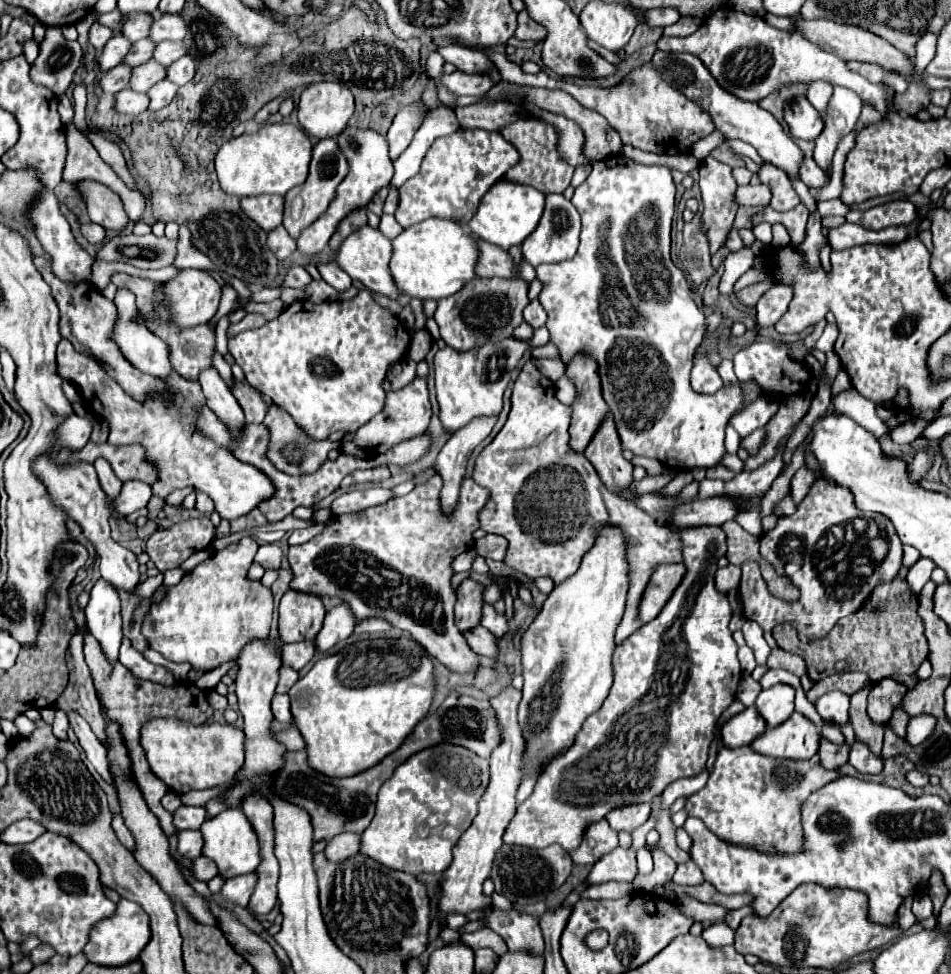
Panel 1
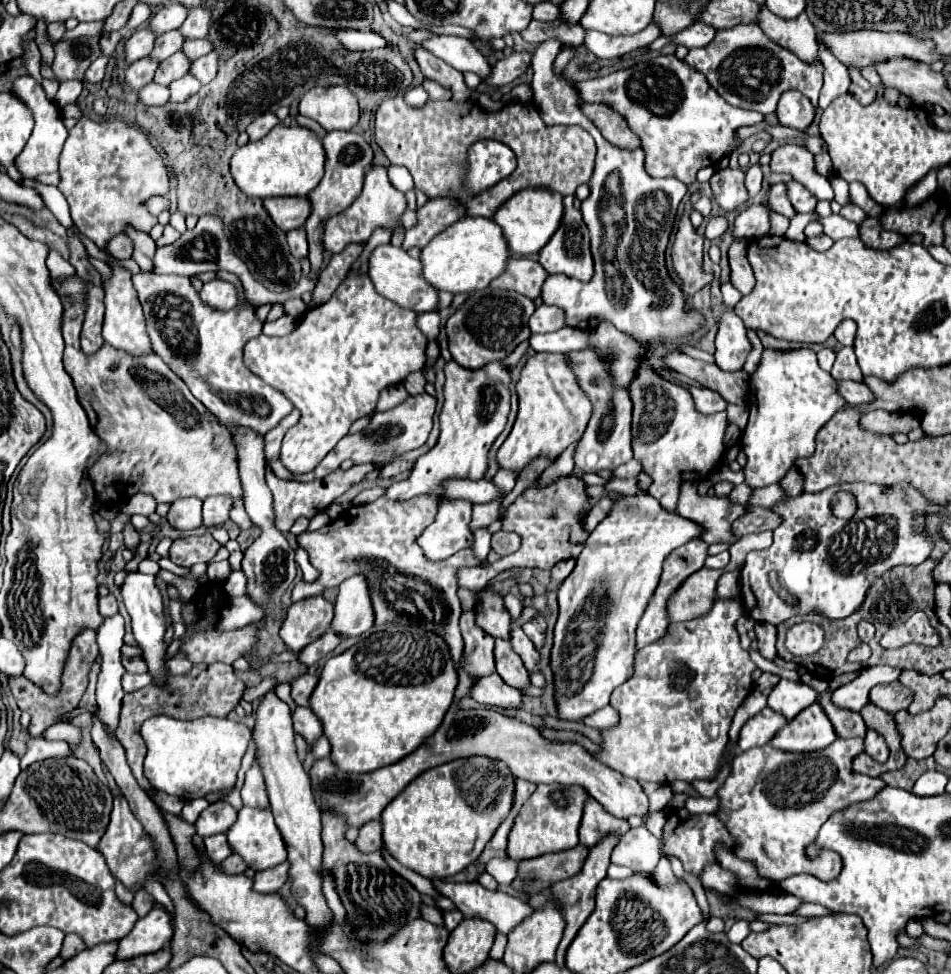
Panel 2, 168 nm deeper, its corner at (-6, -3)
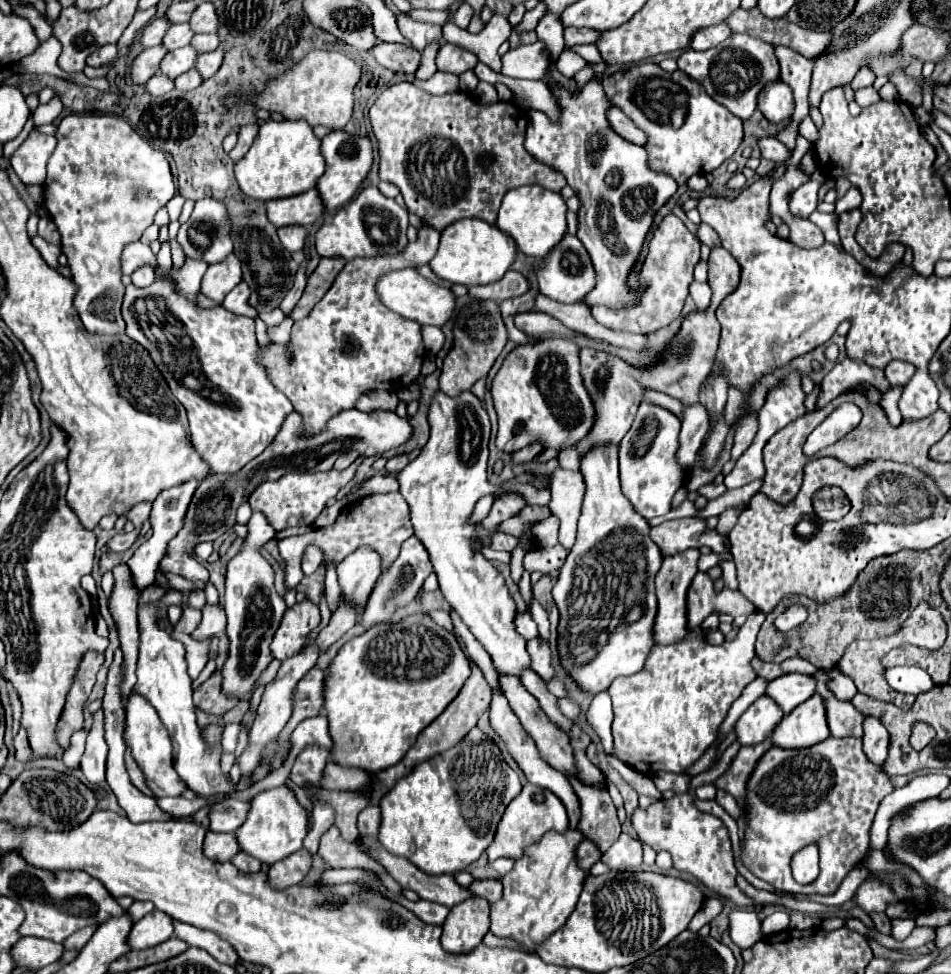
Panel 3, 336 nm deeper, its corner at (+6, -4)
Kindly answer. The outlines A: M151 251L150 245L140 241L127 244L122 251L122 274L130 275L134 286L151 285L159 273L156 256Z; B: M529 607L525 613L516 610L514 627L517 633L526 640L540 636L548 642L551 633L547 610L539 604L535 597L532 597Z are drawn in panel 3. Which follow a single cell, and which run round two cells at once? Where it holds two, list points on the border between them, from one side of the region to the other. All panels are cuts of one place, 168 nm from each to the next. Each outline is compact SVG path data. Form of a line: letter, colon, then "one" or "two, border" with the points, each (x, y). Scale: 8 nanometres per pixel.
A: two, border (156, 273), (150, 265), (141, 265), (130, 276)
B: two, border (527, 611), (534, 621), (539, 635)

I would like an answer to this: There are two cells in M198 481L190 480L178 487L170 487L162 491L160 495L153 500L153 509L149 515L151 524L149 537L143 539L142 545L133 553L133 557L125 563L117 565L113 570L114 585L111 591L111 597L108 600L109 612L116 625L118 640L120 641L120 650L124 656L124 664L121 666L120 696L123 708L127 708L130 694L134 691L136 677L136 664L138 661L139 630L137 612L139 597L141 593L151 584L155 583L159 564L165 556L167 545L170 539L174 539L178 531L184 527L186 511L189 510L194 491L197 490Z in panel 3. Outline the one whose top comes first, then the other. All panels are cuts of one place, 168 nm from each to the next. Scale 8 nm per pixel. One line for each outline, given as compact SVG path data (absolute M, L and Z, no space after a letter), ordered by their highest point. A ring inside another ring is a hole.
M190 480L178 487L170 487L168 490L162 491L153 500L153 509L151 509L148 518L151 524L151 534L143 539L142 545L136 549L133 557L126 562L126 566L129 566L130 574L134 577L134 584L138 587L138 590L143 592L144 589L155 583L159 564L165 556L167 545L170 539L174 539L177 532L184 527L186 511L189 510L189 504L197 487L198 481Z
M125 563L117 565L113 570L114 585L111 591L111 597L108 600L109 612L116 625L118 640L120 641L120 650L124 656L124 664L121 666L121 682L120 682L120 696L123 708L127 708L129 703L130 694L134 691L136 677L136 664L138 661L138 645L139 645L139 630L137 620L137 612L139 605L139 597L141 597L142 591L138 590L138 587L134 584L134 577L131 576L129 566Z

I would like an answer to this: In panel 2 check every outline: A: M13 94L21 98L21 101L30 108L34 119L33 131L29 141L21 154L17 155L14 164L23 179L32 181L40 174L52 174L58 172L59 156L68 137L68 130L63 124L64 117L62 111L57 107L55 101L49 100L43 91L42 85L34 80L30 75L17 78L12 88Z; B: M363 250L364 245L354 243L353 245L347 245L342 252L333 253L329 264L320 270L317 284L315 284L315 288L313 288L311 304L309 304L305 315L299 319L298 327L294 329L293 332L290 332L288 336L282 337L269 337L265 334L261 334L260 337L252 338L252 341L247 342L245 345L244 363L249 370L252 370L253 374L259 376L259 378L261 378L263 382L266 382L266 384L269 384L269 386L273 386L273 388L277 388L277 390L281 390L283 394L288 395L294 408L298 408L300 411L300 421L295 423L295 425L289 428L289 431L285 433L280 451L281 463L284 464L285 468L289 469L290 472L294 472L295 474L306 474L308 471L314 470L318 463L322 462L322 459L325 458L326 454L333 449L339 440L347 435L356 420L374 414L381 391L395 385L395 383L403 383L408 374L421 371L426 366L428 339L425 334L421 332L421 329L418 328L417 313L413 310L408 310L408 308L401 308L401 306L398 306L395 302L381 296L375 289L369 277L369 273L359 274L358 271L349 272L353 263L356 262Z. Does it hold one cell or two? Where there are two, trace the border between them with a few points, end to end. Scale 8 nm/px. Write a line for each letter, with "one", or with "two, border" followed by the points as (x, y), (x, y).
A: one
B: two, border (349, 272), (326, 301), (319, 306), (316, 305), (308, 309)

